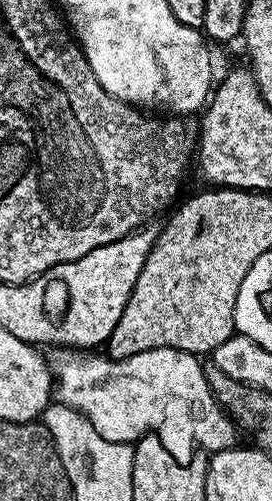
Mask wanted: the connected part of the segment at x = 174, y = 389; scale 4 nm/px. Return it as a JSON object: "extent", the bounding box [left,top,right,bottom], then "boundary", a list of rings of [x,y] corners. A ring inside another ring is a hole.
{"extent":[48,348,239,461],"boundary":[[[156,348],[131,354],[131,358],[114,360],[108,354],[82,354],[77,350],[53,350],[48,353],[49,367],[55,377],[55,396],[60,403],[79,410],[107,438],[107,442],[133,444],[143,436],[157,436],[171,454],[171,458],[184,461],[185,432],[206,453],[222,452],[228,448],[238,447],[239,429],[223,411],[213,397],[211,386],[205,377],[202,361],[194,353],[175,350],[174,348]]]}

